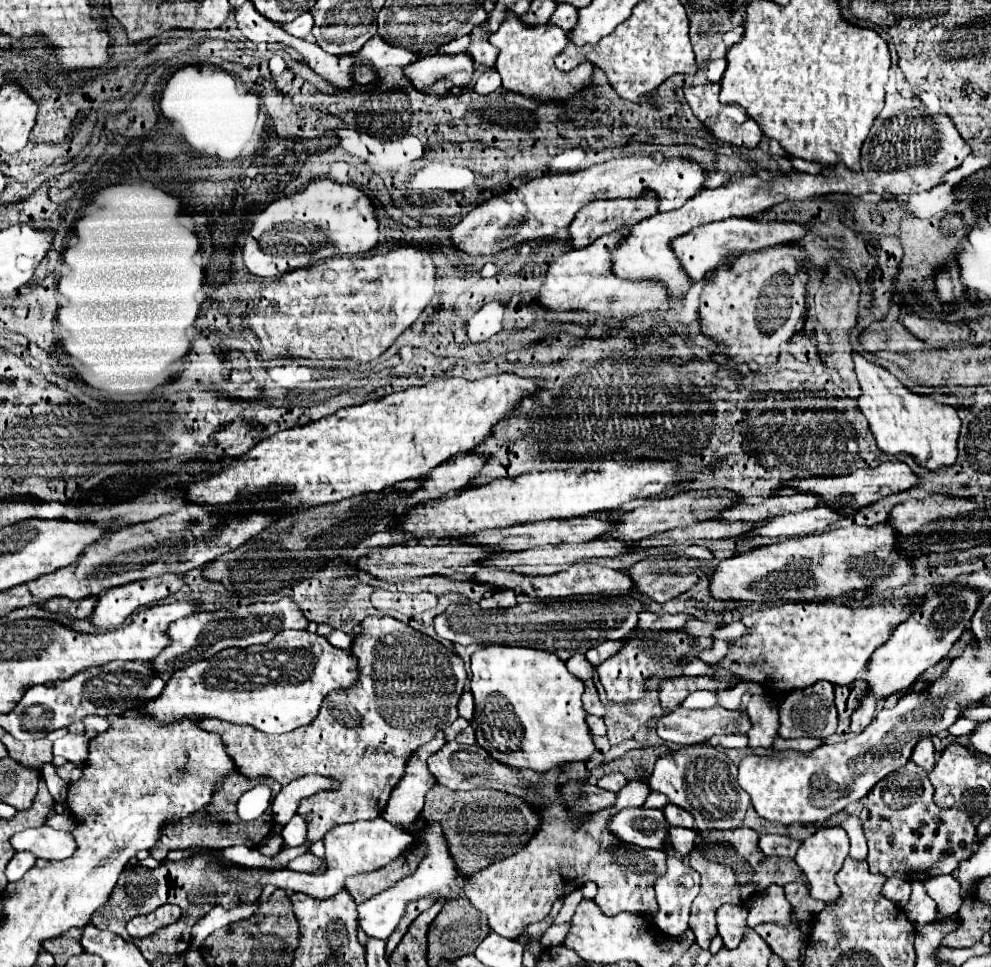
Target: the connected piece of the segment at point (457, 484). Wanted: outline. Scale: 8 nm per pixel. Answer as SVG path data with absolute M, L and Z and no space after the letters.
M467 453L457 455L457 459L449 459L449 463L441 463L441 467L435 467L425 475L425 483L421 489L417 489L409 501L407 507L413 507L413 503L425 503L425 499L439 499L441 495L451 495L457 489L463 489L469 479L473 479L487 463L489 455L479 453Z

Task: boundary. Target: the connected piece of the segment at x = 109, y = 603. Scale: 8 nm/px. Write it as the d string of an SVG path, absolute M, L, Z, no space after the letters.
M169 573L157 579L141 579L137 583L125 583L121 587L111 587L105 595L99 597L99 603L91 619L99 627L121 625L123 619L131 615L137 607L151 605L167 595L173 595L183 585L185 585L183 575Z

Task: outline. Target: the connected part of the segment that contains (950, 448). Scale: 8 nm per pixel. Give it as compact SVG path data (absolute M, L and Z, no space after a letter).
M853 351L855 375L861 385L861 395L857 405L869 421L869 427L877 439L877 447L889 455L909 453L927 469L939 469L943 465L953 465L957 457L957 437L961 429L961 419L957 409L951 405L935 403L933 395L919 395L905 387L889 369L879 363L867 361L861 353Z

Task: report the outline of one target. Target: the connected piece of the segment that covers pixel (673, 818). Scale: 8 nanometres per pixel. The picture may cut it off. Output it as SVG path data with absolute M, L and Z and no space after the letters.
M667 803L663 811L665 811L665 819L667 819L667 823L669 823L669 825L679 825L679 827L695 829L693 817L691 817L691 815L689 815L685 809L681 809L681 807L677 807L677 805Z

